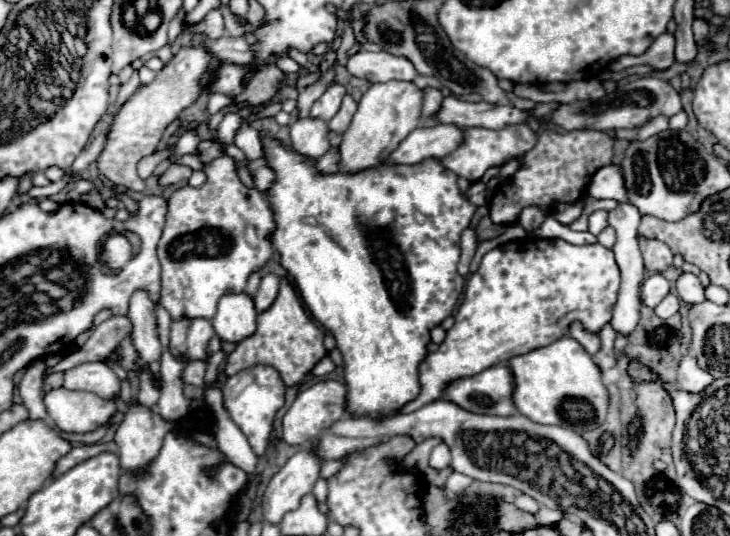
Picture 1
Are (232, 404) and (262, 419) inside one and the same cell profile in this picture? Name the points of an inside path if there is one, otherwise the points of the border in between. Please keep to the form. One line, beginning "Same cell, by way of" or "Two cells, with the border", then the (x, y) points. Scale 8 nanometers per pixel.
Same cell, by way of (252, 402)

